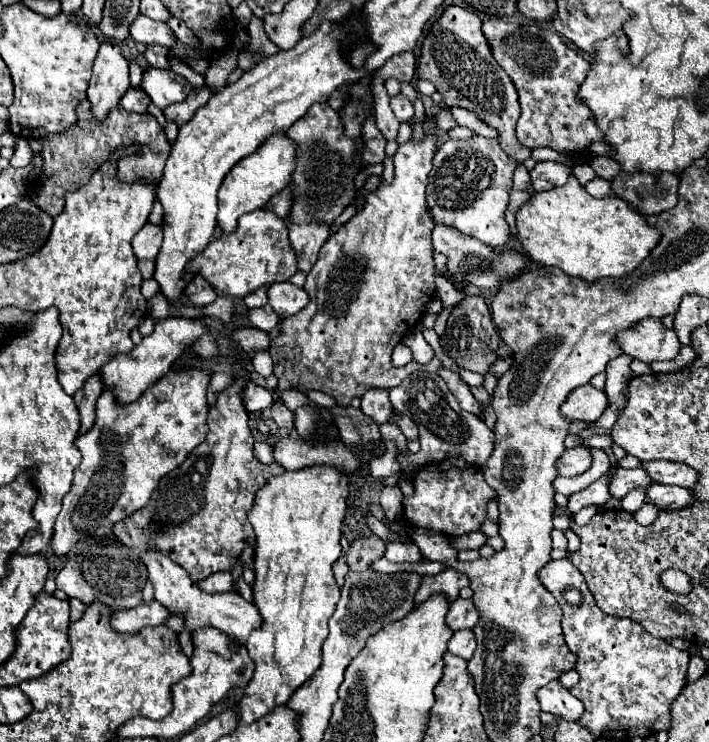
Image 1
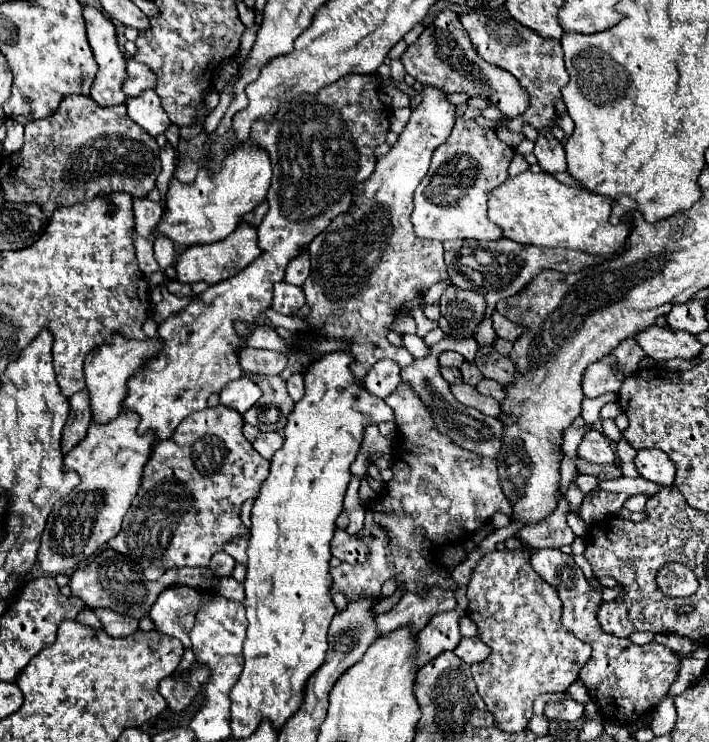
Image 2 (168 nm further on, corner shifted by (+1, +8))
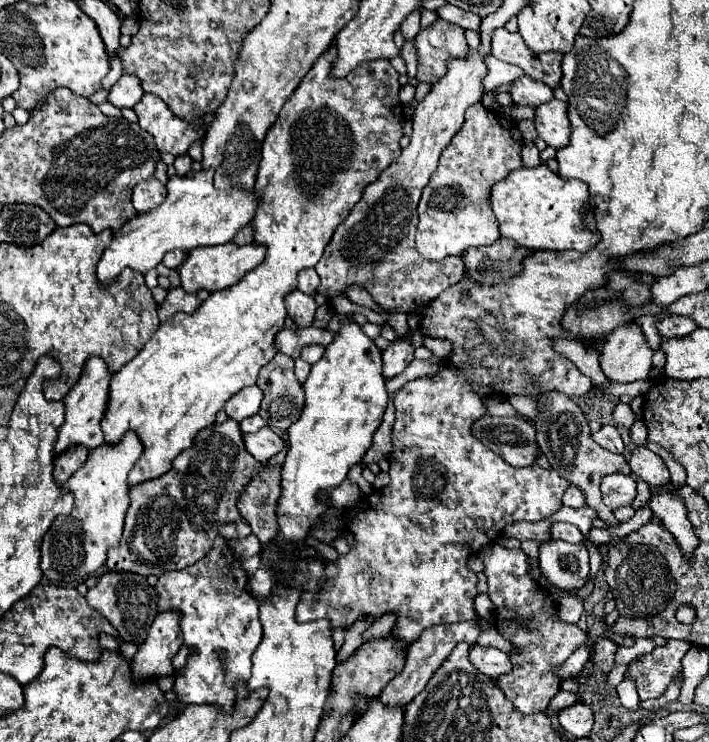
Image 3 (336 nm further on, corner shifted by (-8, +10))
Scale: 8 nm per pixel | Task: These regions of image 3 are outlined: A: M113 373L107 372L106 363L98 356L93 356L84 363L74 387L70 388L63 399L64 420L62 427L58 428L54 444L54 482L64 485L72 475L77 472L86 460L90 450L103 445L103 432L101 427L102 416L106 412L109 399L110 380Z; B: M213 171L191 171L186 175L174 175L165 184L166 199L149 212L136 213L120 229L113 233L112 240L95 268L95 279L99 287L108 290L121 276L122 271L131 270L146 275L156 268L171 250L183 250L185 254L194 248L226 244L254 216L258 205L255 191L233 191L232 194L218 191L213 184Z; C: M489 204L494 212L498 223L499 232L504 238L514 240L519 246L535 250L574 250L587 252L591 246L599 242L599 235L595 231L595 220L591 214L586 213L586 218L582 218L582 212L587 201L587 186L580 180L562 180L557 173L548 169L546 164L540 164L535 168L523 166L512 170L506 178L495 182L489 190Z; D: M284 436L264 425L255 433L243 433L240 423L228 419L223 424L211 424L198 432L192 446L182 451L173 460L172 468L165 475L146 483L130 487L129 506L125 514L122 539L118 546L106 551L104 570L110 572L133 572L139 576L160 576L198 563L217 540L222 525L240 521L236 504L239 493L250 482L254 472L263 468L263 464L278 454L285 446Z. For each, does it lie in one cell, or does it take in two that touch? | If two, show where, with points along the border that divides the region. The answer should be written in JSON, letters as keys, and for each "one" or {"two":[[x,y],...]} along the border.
{"A":{"two":[[88,451],[83,446],[72,446],[56,458]]},"B":"one","C":"one","D":{"two":[[242,432],[241,440],[245,449],[262,465]]}}

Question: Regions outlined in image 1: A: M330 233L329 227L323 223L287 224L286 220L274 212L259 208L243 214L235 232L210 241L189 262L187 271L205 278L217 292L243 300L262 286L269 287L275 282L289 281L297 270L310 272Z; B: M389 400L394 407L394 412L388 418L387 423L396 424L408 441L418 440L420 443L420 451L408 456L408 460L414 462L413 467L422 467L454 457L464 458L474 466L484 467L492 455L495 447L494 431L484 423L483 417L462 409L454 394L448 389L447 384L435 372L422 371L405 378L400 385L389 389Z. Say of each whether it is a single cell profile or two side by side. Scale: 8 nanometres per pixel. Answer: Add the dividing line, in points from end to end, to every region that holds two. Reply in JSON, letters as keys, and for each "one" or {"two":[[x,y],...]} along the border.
{"A":{"two":[[287,224],[287,240],[294,253],[297,269]]},"B":{"two":[[394,411],[405,415],[417,427],[418,439]]}}

